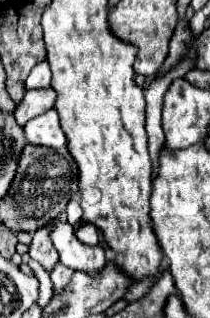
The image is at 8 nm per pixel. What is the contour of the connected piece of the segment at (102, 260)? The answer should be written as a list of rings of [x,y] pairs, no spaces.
[[[55,221],[55,223],[57,223],[57,227],[53,227],[51,239],[59,253],[59,261],[73,271],[97,275],[107,265],[105,249],[99,245],[95,245],[95,247],[83,245],[73,235],[73,227],[69,223],[61,223],[61,221]]]

